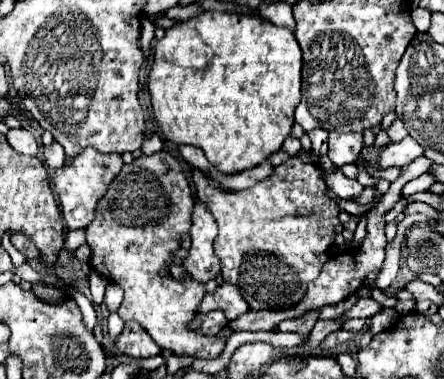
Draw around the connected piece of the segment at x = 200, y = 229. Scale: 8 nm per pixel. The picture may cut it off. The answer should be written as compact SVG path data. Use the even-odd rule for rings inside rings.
M196 202L192 210L192 230L190 230L192 246L188 250L188 256L182 260L182 268L196 282L206 284L220 274L220 260L216 258L212 248L216 234L218 228L210 210L202 202Z

